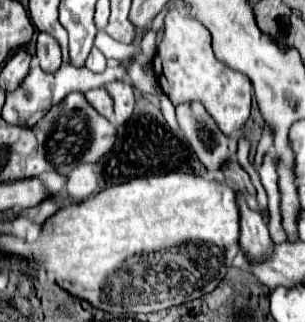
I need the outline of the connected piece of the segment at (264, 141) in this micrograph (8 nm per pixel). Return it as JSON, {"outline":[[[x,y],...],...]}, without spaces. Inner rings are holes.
{"outline":[[[265,130],[259,144],[257,146],[255,163],[260,164],[263,161],[265,154],[273,147],[273,134],[270,130]]]}

